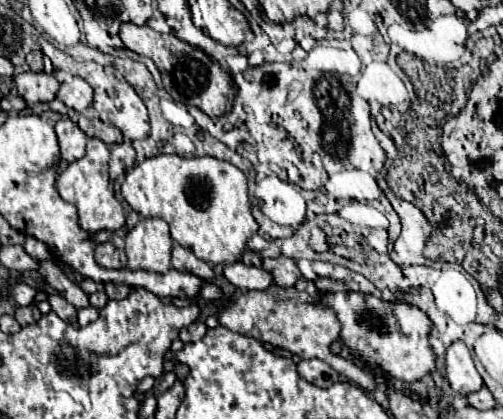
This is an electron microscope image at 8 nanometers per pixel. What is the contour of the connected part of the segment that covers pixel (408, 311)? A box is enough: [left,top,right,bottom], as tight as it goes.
[320,293,434,383]

